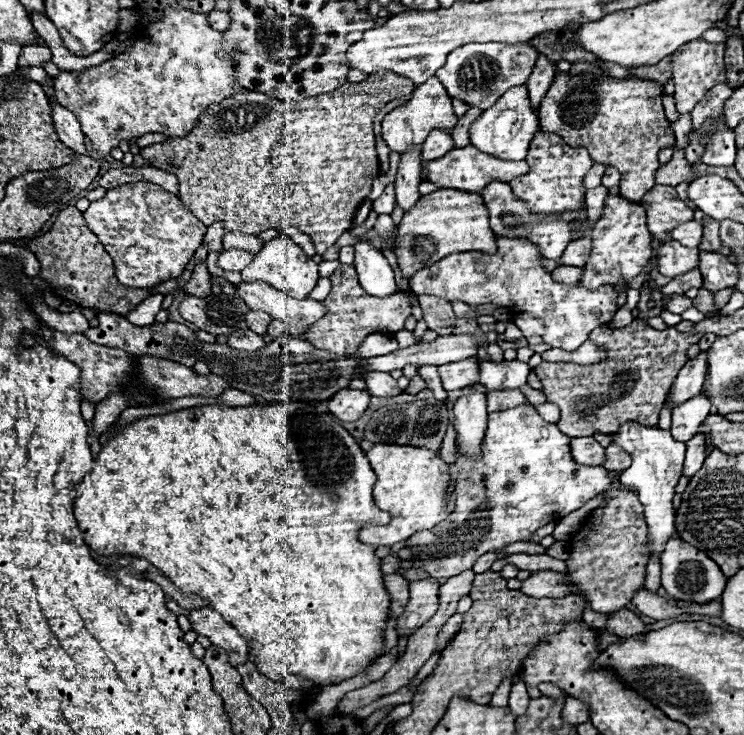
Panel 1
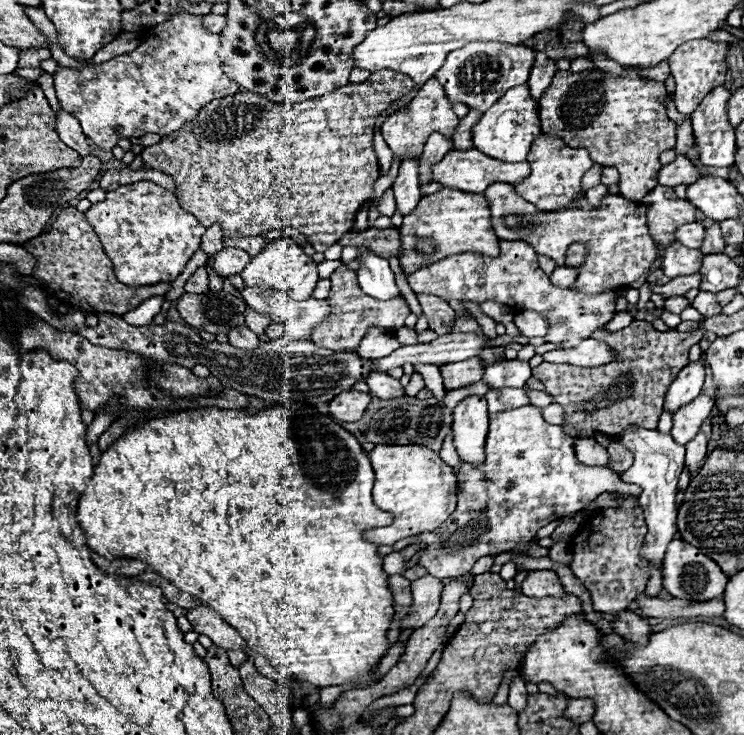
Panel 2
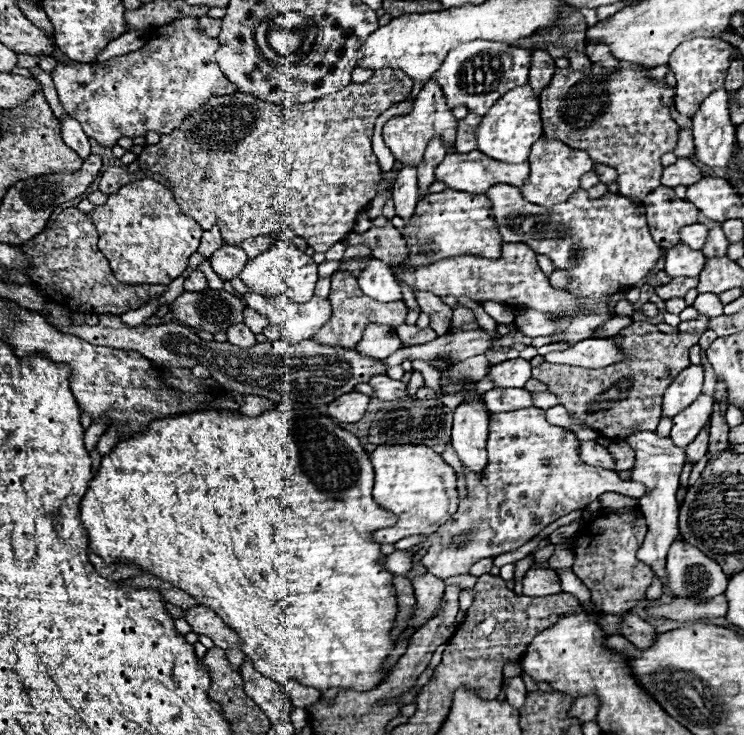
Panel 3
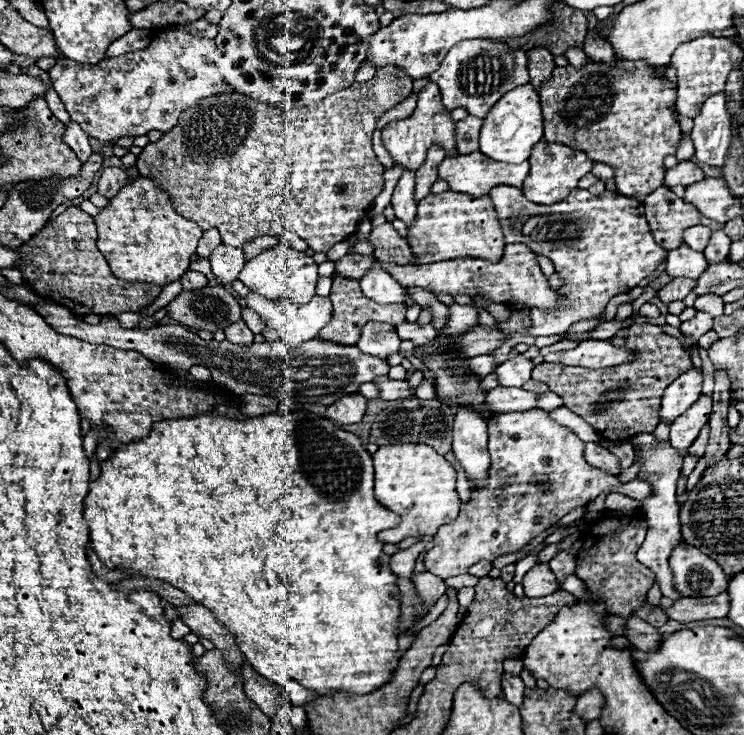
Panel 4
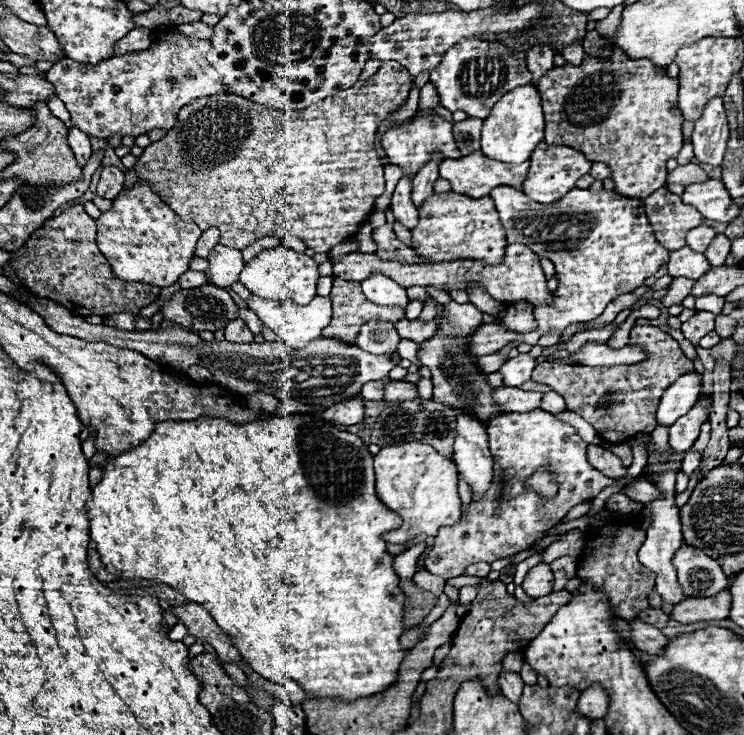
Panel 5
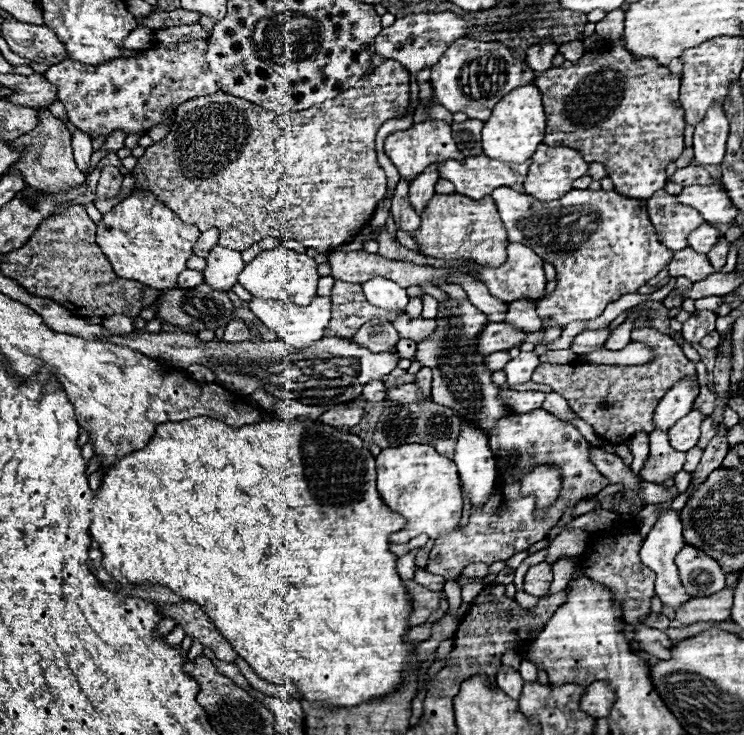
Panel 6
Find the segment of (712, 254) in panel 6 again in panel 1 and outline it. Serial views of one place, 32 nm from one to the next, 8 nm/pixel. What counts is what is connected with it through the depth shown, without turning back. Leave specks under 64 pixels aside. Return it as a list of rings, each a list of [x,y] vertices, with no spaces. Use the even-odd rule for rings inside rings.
[[[704,218],[702,226],[704,226],[704,234],[702,234],[700,248],[704,248],[706,252],[718,250],[718,248],[722,246],[722,244],[720,244],[720,238],[718,238],[718,222],[712,220],[712,218]]]

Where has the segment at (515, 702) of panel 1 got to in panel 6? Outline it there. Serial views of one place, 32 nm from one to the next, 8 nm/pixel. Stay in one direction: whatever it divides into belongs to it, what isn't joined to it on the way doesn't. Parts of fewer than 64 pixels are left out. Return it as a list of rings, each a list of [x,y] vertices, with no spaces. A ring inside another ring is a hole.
[[[500,668],[500,672],[496,674],[496,682],[498,682],[498,686],[504,690],[504,694],[508,694],[512,700],[518,700],[518,698],[520,698],[524,680],[520,678],[520,674],[518,674],[516,670]]]

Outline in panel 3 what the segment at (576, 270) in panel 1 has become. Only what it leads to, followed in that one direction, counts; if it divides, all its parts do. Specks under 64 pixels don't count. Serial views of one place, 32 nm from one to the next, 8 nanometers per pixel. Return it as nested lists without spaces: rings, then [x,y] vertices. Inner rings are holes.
[[[556,269],[550,276],[549,282],[555,288],[563,289],[568,285],[571,274],[565,270]]]

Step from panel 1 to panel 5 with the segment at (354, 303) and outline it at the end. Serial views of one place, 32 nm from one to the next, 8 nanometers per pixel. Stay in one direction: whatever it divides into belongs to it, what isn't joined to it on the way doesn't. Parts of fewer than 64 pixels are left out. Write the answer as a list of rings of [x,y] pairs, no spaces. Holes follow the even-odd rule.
[[[334,278],[332,292],[332,320],[324,328],[322,338],[340,340],[346,344],[354,344],[360,328],[368,320],[380,320],[380,322],[400,322],[404,318],[404,308],[382,308],[378,304],[372,304],[360,290],[358,282],[348,282]]]

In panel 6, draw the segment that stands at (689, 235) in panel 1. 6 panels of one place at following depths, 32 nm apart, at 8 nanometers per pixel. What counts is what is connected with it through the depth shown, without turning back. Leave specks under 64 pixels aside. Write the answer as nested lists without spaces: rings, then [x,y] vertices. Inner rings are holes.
[[[702,224],[700,228],[692,230],[692,234],[688,236],[688,246],[694,248],[696,252],[700,252],[700,254],[706,254],[706,252],[716,244],[716,240],[718,240],[720,236],[722,236],[722,234],[720,234],[714,226]]]

